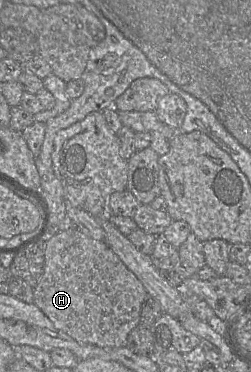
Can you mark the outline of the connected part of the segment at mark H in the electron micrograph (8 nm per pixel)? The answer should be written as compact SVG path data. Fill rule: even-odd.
M69 225L45 240L44 258L44 272L34 288L34 304L54 326L80 343L125 347L128 334L140 324L140 310L148 294L107 243Z

